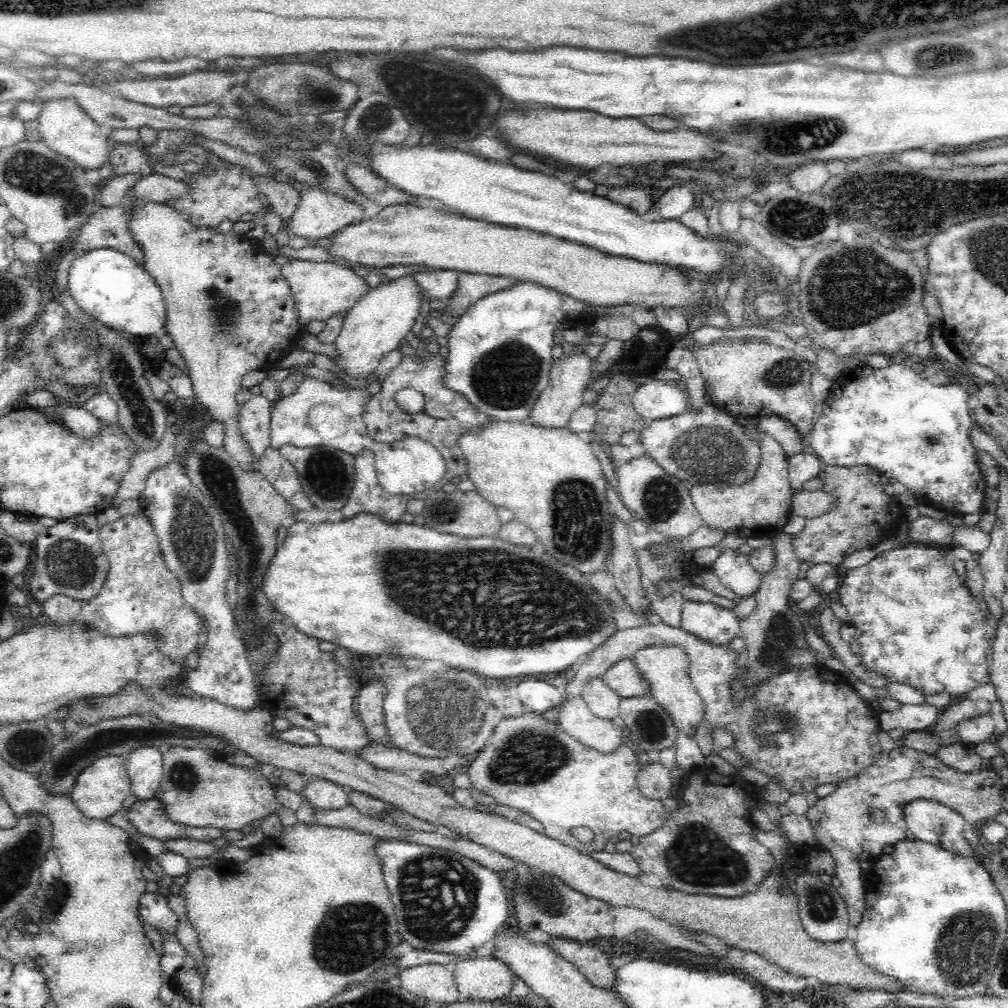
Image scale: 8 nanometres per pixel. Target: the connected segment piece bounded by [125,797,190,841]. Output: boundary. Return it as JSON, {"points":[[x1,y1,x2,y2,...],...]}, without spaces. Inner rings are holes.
{"points":[[158,797,147,801,136,799,126,811,125,817,150,838,162,841,190,839,186,826,168,818,166,807]]}

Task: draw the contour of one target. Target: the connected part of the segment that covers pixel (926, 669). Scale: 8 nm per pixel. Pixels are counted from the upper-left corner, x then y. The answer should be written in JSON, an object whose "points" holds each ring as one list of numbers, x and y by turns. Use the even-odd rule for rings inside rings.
{"points":[[910,546,885,551,867,564,843,571,843,575,841,586,836,592,839,594,838,600,847,608,847,623,854,626,854,630,856,630,853,638,860,645,860,658,864,666,878,675,885,676,892,682,913,686,916,690,920,690,922,694,939,694,944,692,953,696,954,700,964,697,968,692,986,682,989,674,989,651,992,647,990,638,992,636,988,636,986,622,984,622,984,612,980,609,978,600,972,597,966,584,964,584,962,578,959,577,954,569,953,560,948,557,944,558,937,546]]}

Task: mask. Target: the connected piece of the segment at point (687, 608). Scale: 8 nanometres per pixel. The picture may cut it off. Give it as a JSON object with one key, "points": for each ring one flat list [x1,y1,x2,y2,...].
{"points":[[685,601,680,627,709,646,722,650,730,649,732,638,742,636,736,615,712,603]]}

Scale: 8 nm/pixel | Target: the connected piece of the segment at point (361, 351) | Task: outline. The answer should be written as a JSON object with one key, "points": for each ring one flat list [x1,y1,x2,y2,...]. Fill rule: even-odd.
{"points":[[411,275,400,276,398,279,391,279,389,284,382,283,377,288,369,287,356,300,356,304,346,313,343,327,334,341,337,356,333,359,337,366,349,376,359,378,371,376,374,369,378,367,380,360,386,352,394,350,400,344,400,340,404,338,412,330,416,331,420,323,420,306,424,300,425,290,419,286,419,282]]}

